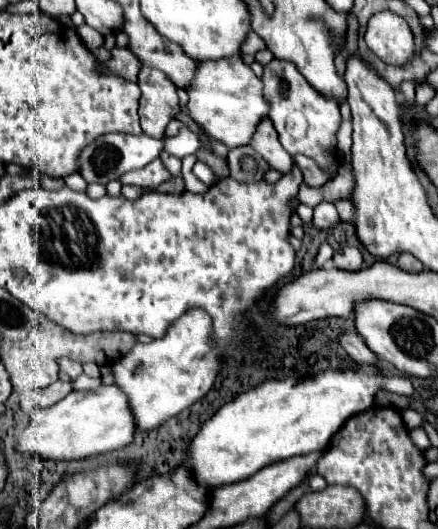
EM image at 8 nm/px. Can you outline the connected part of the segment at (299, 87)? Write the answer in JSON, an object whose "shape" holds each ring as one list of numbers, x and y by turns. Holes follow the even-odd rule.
{"shape":[[273,59,271,63,265,65,265,73,263,73,263,85,265,85,265,95,267,95,267,101,271,105,271,111,269,111,269,119,273,121,277,133,279,133,279,141,283,145,283,149,289,153,289,155,295,155,295,153,301,153,301,155,307,155,311,159,315,159,319,165,327,167,327,169,337,169,339,163,337,163,337,139,335,139,335,133,341,125,341,113,339,113,339,105,331,99,325,99,323,95,319,97,319,93,307,83,307,79,297,71,297,67,291,63,291,61,281,61,281,59],[291,111,301,111,309,123,309,129,305,133,305,137,301,139,293,139,289,133,287,133,287,127,285,127,285,121,287,121,287,115]]}

